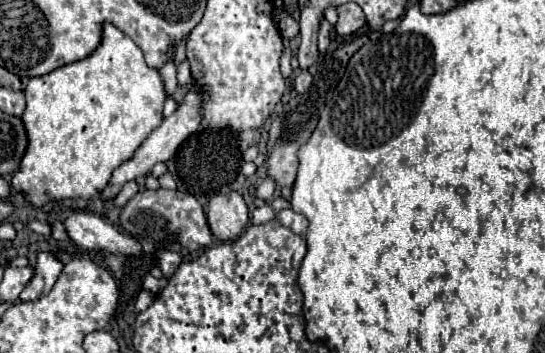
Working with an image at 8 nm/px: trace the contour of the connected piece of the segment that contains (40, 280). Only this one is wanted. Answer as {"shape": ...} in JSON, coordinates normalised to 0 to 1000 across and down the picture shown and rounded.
{"shape":[[[86,711],[72,717],[64,779],[61,779],[57,802],[39,824],[35,853],[68,853],[68,847],[83,841],[94,824],[94,813],[101,807],[112,762],[116,762],[116,751],[94,717],[86,717]]]}

